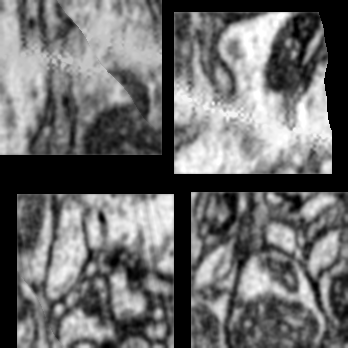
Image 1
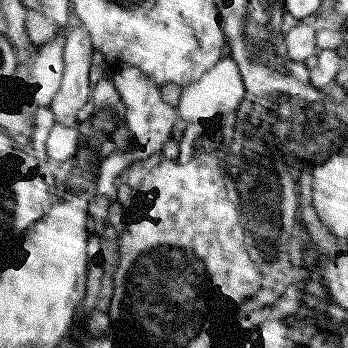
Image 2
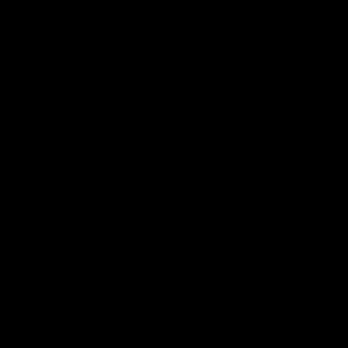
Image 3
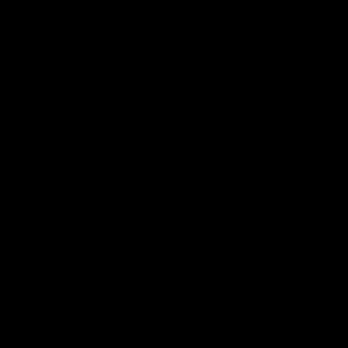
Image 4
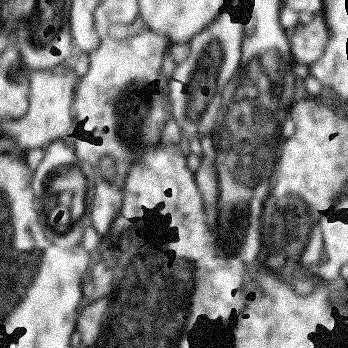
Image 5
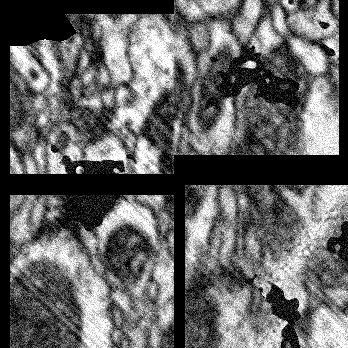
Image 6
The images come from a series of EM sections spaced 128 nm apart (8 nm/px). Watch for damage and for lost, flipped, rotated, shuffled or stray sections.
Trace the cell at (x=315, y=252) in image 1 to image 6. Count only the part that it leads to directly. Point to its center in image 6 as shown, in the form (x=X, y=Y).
(x=312, y=24)

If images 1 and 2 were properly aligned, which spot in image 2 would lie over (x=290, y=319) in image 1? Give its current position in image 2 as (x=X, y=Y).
(x=332, y=115)

